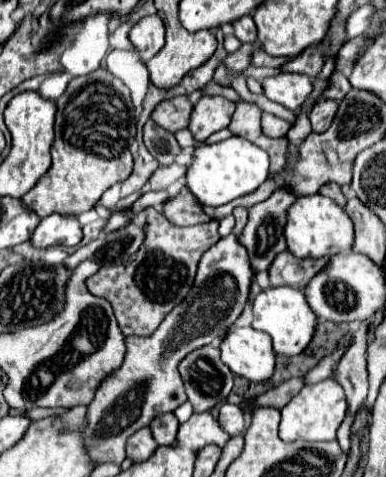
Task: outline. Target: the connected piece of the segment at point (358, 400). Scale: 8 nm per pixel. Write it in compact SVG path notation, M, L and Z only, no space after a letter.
M362 322L360 330L354 336L354 342L350 344L348 352L338 362L334 380L344 388L348 412L344 424L338 428L338 442L344 454L350 454L352 444L352 424L358 414L358 410L364 406L366 392L368 392L368 372L366 372L366 340L368 340L368 324Z

